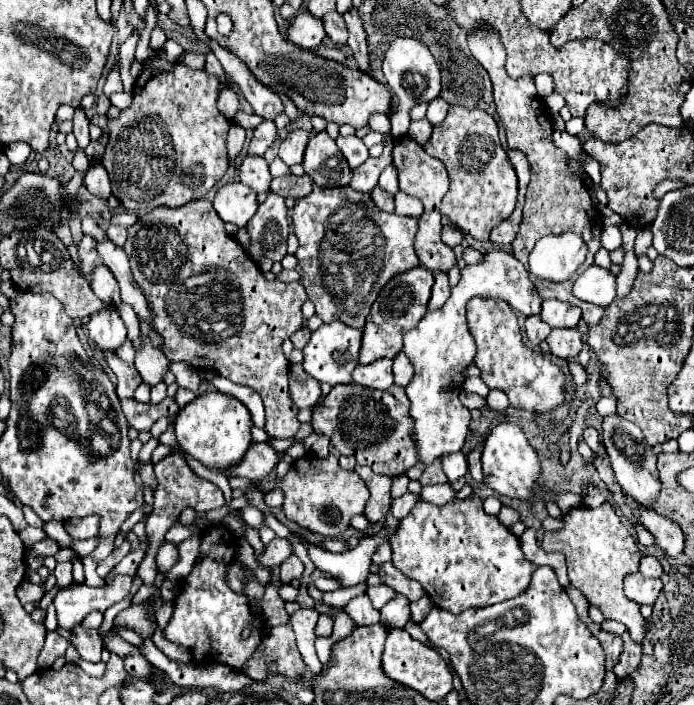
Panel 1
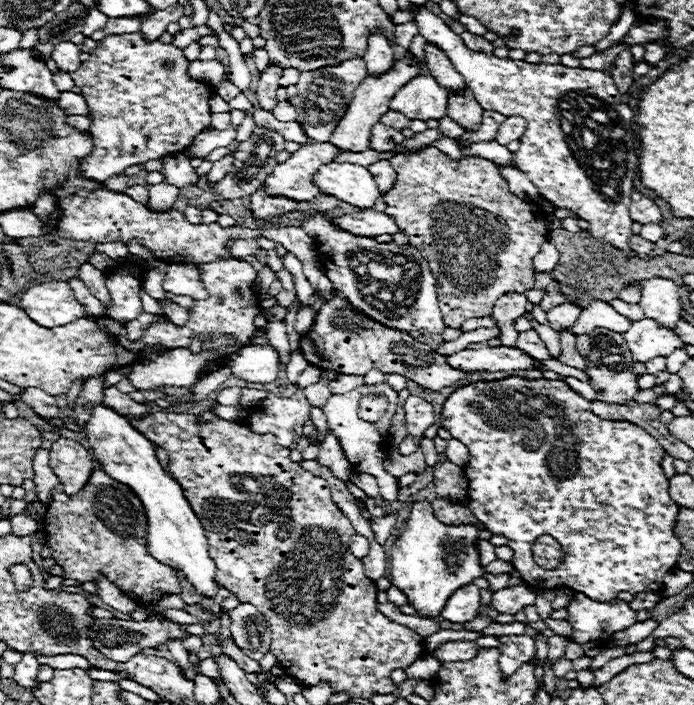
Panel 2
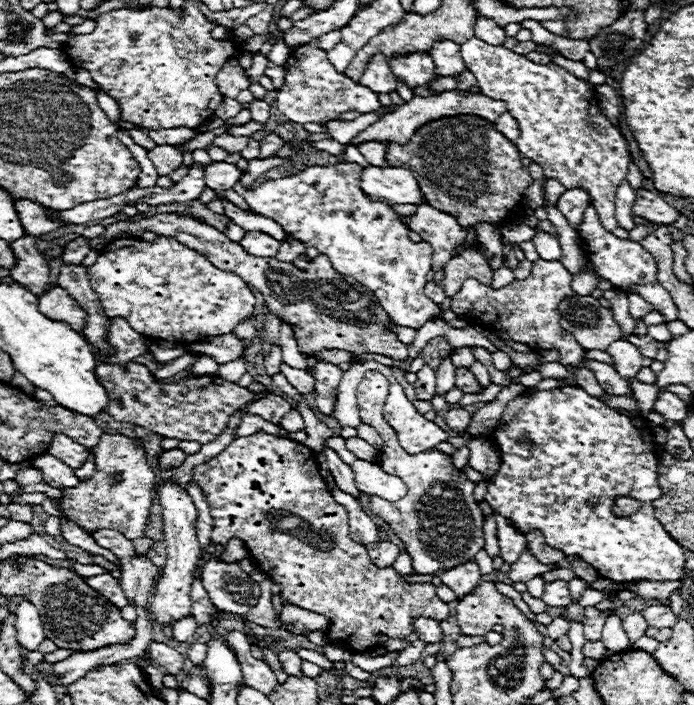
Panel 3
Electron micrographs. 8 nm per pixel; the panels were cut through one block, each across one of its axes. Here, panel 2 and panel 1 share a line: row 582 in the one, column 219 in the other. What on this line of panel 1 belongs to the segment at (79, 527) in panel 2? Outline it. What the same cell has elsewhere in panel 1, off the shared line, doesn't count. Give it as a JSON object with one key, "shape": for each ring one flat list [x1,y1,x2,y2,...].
{"shape":[[160,56,144,66,134,86,132,106,122,110,116,120,108,120,110,142,102,158,102,166,112,180,112,194,128,212,156,206,184,206,190,200,204,198,224,176,228,168,226,134,230,122,216,108,218,84,220,80,216,76,208,76,204,70,194,70,184,64,168,64]]}

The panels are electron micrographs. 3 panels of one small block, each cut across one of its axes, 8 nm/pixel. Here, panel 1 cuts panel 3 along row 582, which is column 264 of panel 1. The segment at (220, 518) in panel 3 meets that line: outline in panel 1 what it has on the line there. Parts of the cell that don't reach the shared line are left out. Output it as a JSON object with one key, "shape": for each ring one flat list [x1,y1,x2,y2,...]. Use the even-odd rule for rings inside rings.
{"shape":[[192,200,180,208,166,208,166,206,160,206,160,208,154,208,150,214,142,216,134,226,128,228,128,240,126,240,126,246,124,246,124,252,128,254,130,258,130,270,132,270,132,276,136,280,136,284,142,288,146,300,148,300,148,308,150,308,150,314,152,314,152,328,160,334,162,338,162,350,166,354,166,358,170,362,186,362,190,364,192,368,202,368,202,370,214,370,216,374,232,380,234,384,242,384,242,386,248,386,252,388,254,392,258,392,262,396,262,402,264,402,264,410,266,410,266,424,264,424,264,430,270,438,292,438,298,428,300,428,300,422,296,420,296,414,298,410,292,406,292,400,290,400,290,394,288,394,288,360,284,358,282,354,282,334,294,334,296,330,302,328,302,304,308,300,306,292,304,292,304,286,300,282,268,282,264,278,264,274,260,272,258,264,244,252,244,248,224,232,224,222,220,220,220,216,216,214,214,206,210,200],[204,272,216,272,216,280,188,280,190,276,198,276,198,274,204,274]]}

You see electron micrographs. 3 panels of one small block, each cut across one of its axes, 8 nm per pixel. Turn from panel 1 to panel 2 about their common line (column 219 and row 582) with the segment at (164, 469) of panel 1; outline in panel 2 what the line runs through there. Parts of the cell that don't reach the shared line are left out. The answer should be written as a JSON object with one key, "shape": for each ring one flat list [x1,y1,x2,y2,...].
{"shape":[[484,572,482,578,486,578,488,584,490,584,488,592,498,592,498,590,508,588,508,580,510,580,508,574,488,574,488,572]]}

